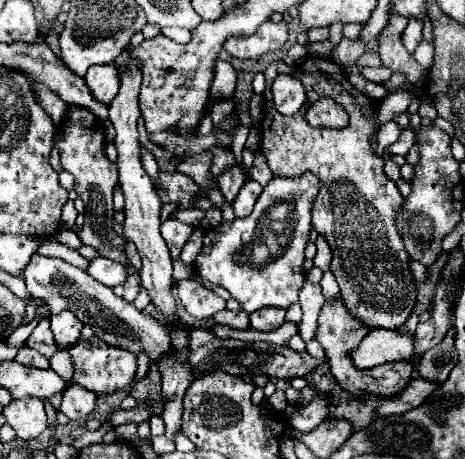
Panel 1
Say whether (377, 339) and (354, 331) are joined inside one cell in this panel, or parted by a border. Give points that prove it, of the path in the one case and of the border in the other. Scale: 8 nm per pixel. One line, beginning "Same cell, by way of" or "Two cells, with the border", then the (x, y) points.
Two cells, with the border (370, 330), (360, 344), (348, 352), (356, 368), (365, 370), (387, 364), (388, 362), (412, 360)

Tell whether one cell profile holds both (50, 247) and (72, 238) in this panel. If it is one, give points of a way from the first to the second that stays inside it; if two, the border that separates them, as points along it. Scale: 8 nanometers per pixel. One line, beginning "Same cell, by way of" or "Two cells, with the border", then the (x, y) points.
Two cells, with the border (52, 237), (57, 242), (59, 242), (59, 244), (64, 244), (65, 246), (72, 248), (73, 250), (77, 250)

